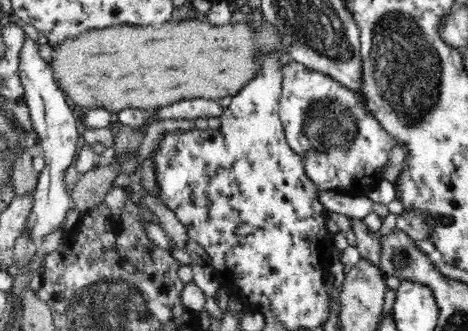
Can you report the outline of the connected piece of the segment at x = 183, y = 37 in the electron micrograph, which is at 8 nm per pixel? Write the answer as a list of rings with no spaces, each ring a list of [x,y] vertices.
[[[170,20],[168,24],[148,28],[140,28],[136,24],[118,24],[102,30],[86,30],[76,38],[64,38],[52,46],[52,70],[58,86],[78,106],[78,110],[102,108],[110,114],[118,114],[126,108],[138,108],[150,112],[180,100],[234,98],[248,82],[254,80],[254,74],[258,72],[258,64],[254,64],[254,50],[258,46],[268,46],[268,50],[284,50],[282,40],[270,22],[264,24],[264,32],[250,32],[250,26],[244,24],[244,20],[240,24],[226,24],[220,28],[212,28],[208,20]]]

